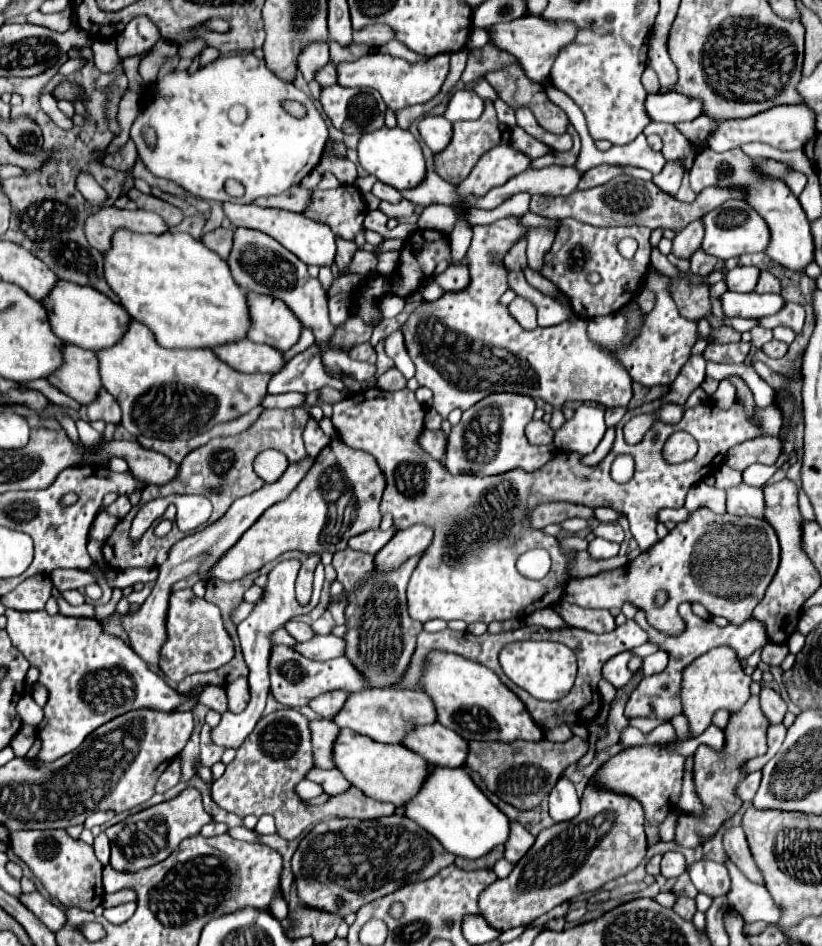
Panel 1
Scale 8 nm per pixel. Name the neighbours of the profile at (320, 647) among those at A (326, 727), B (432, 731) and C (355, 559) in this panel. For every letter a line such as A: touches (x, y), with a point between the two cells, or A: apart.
A: apart
B: apart
C: touches (344, 645)

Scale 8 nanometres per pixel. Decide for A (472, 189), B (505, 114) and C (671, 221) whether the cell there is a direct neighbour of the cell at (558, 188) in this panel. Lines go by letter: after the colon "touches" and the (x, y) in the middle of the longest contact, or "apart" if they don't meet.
A: touches (494, 187)
B: apart
C: touches (555, 195)

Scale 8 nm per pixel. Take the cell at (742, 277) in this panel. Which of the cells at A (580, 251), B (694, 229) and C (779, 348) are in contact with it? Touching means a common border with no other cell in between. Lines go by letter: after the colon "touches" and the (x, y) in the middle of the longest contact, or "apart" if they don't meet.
A: apart
B: apart
C: apart

